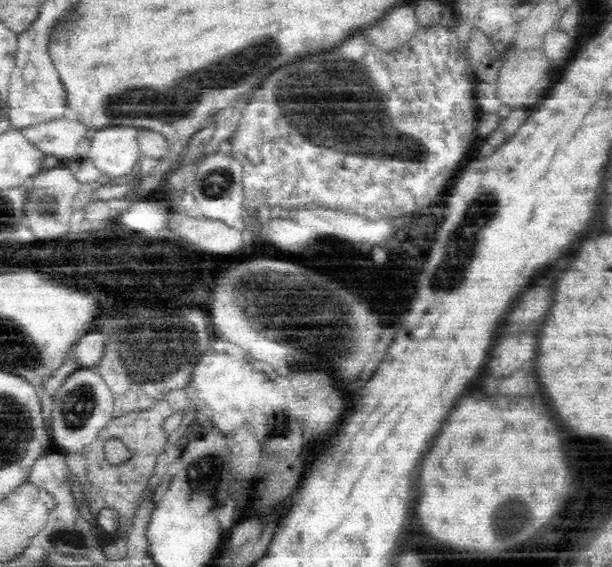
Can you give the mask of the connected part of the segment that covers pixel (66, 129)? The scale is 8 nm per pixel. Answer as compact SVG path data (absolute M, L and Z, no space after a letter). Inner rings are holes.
M65 115L34 123L21 129L21 132L35 142L51 162L64 162L72 166L83 158L79 153L79 143L90 136L84 125Z

